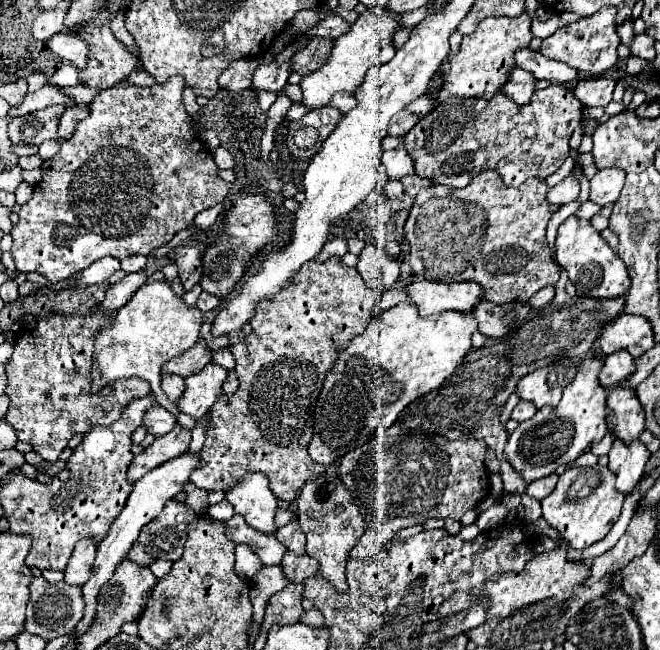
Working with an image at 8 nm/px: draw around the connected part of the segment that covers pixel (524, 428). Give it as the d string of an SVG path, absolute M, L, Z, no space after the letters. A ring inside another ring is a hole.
M587 357L581 359L577 367L575 379L563 391L563 399L559 407L547 417L541 417L541 409L529 421L519 423L519 427L509 435L505 455L509 463L523 475L525 481L535 481L545 475L555 473L555 469L563 463L575 461L579 455L589 451L595 443L599 443L607 433L607 417L611 415L607 407L607 391L599 383L599 371L603 367L603 357Z

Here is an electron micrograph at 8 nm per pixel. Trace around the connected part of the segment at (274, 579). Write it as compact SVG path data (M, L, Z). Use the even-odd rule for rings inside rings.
M279 565L273 567L261 567L261 571L255 575L251 583L251 605L253 605L253 621L263 623L263 611L267 599L281 591L287 585L287 579L283 579L283 571Z

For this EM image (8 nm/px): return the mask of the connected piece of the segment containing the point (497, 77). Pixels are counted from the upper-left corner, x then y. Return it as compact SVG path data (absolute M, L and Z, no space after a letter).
M526 12L517 19L511 17L491 17L483 19L475 33L463 37L459 53L455 57L447 57L449 69L441 69L441 91L449 91L461 99L477 97L491 99L497 91L501 91L503 83L507 83L507 75L515 67L515 49L527 47L531 41L531 17Z

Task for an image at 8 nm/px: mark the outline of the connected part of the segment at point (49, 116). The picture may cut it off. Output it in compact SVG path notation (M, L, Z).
M51 105L43 111L29 113L25 117L11 119L9 139L17 145L41 145L45 139L57 137L59 117L65 113L65 105Z

